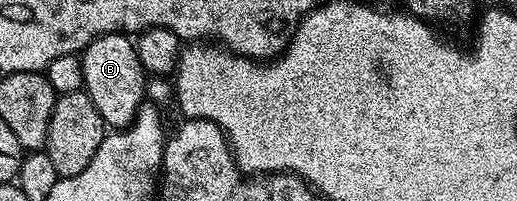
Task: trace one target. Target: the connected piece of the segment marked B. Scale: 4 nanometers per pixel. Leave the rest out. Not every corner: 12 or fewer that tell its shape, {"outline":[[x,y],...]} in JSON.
{"outline":[[126,34],[80,54],[83,89],[106,126],[133,123],[147,74]]}

